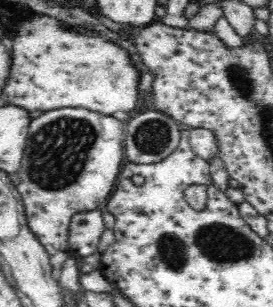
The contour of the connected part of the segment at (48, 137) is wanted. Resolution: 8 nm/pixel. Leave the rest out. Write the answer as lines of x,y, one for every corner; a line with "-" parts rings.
62,107
59,109
49,110
43,112
39,115
39,117
31,120
28,129
29,137
26,143
26,148
19,169
16,171
19,178
19,181
16,183
16,188
22,195
22,200
25,204
25,215
29,228
32,229
35,236
37,236
37,239
39,239
39,241
44,245
44,248
47,250
50,264
56,274
61,271
61,265
65,263
69,257
74,255
68,242
70,223
73,215
76,213
83,213
85,211
103,208
105,203
109,201
109,195
111,195
111,193
113,193
113,189
115,189
119,172
121,171
121,167
119,165
121,165
121,159
124,155
123,147
125,127
123,125
124,122
118,120
114,116
103,115
101,113
97,113
96,111
86,110
82,107

